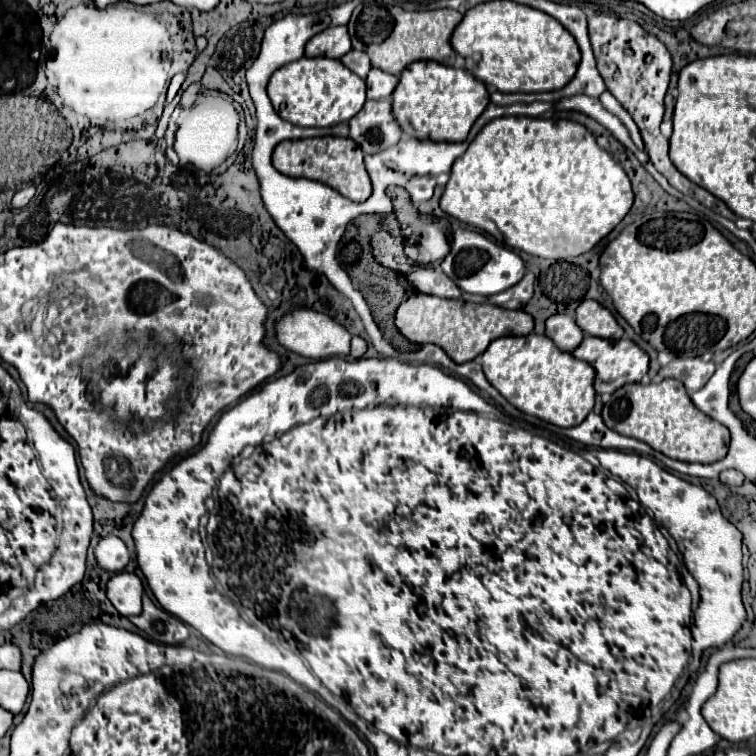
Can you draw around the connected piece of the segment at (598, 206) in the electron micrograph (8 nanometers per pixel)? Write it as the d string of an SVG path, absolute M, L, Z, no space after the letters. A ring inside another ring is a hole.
M506 116L488 122L468 150L454 162L452 176L440 198L440 208L446 214L488 232L496 242L554 260L592 250L618 226L632 204L634 194L626 172L602 146L598 146L586 126L572 120L528 116Z

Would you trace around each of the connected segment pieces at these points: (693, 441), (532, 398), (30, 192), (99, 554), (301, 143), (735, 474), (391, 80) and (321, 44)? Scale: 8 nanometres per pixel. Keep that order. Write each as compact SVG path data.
M666 378L658 384L626 384L618 388L602 408L602 420L610 430L636 438L654 450L682 462L718 462L728 452L730 432L720 422L702 414L686 394L680 380Z
M504 336L490 342L482 354L482 368L490 384L518 410L554 426L570 428L580 424L594 408L594 368L562 352L548 336Z
M32 185L21 189L20 192L16 192L16 196L12 199L12 206L14 208L24 208L34 197L35 193L36 188Z
M104 536L96 546L96 560L108 572L120 572L128 564L130 556L124 542L118 536Z
M324 136L324 138L304 138L304 140L284 140L276 146L272 164L278 172L294 178L308 178L318 180L322 184L328 184L336 192L340 192L344 198L350 198L352 202L366 202L372 194L370 176L364 168L364 156L360 148L350 138L338 138L338 136Z
M724 470L720 474L720 482L726 484L726 486L740 486L744 482L744 476L738 470Z
M378 68L370 70L366 82L368 82L368 98L374 98L374 100L392 96L392 92L398 86L398 78L396 76L386 74L386 72L378 70Z
M332 26L306 44L306 56L326 56L326 58L342 58L346 52L352 50L350 34L346 26Z

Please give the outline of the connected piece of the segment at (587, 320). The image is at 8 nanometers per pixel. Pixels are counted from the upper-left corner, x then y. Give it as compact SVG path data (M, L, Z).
M584 300L576 308L576 324L588 336L618 340L624 334L624 330L618 326L616 318L602 304L598 304L596 300Z

